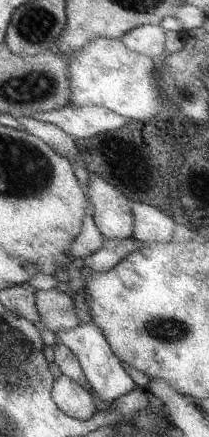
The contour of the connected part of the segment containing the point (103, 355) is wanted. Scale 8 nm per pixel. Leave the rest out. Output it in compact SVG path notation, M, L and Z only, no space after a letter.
M91 319L75 329L61 329L56 333L57 343L67 345L77 356L85 379L91 383L93 391L107 403L113 403L115 399L133 391L136 388L135 381L129 376L129 373L122 369L121 362L117 359L115 353L106 341L105 333L93 323Z

